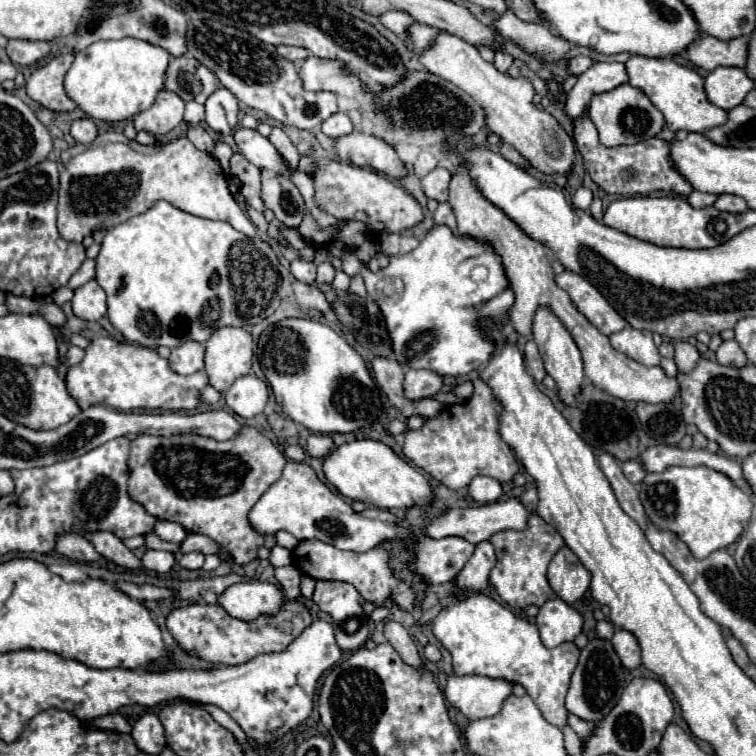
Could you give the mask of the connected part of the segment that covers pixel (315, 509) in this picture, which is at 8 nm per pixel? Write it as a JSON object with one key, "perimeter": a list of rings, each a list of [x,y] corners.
{"perimeter":[[[294,461],[284,467],[282,477],[252,507],[252,511],[248,513],[248,521],[260,535],[288,531],[298,541],[320,539],[346,551],[368,551],[382,541],[410,537],[410,531],[402,529],[400,521],[390,511],[368,507],[362,513],[356,513],[340,495],[334,495],[316,477],[310,465]]]}

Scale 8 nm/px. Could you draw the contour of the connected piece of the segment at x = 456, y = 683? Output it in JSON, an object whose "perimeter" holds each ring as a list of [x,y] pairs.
{"perimeter":[[[454,673],[446,677],[444,689],[448,703],[460,709],[468,721],[496,715],[510,693],[512,683],[504,679],[490,679],[482,675],[454,675]]]}

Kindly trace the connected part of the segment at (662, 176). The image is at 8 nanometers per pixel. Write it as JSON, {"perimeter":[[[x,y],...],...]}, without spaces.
{"perimeter":[[[586,115],[576,117],[572,123],[574,123],[574,143],[582,155],[584,169],[588,171],[592,181],[600,189],[604,189],[606,193],[616,193],[622,197],[646,195],[652,191],[668,191],[668,193],[676,193],[682,197],[690,195],[692,185],[672,167],[670,149],[668,149],[666,141],[652,137],[652,139],[644,139],[634,145],[604,147],[598,141],[598,133],[596,133],[594,123]]]}

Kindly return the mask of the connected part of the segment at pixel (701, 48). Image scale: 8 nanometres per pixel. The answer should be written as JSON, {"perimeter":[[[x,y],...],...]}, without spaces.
{"perimeter":[[[698,35],[688,47],[688,59],[706,71],[714,71],[720,65],[726,67],[744,67],[746,55],[748,55],[748,37],[740,35],[730,41],[720,41],[712,35]]]}

